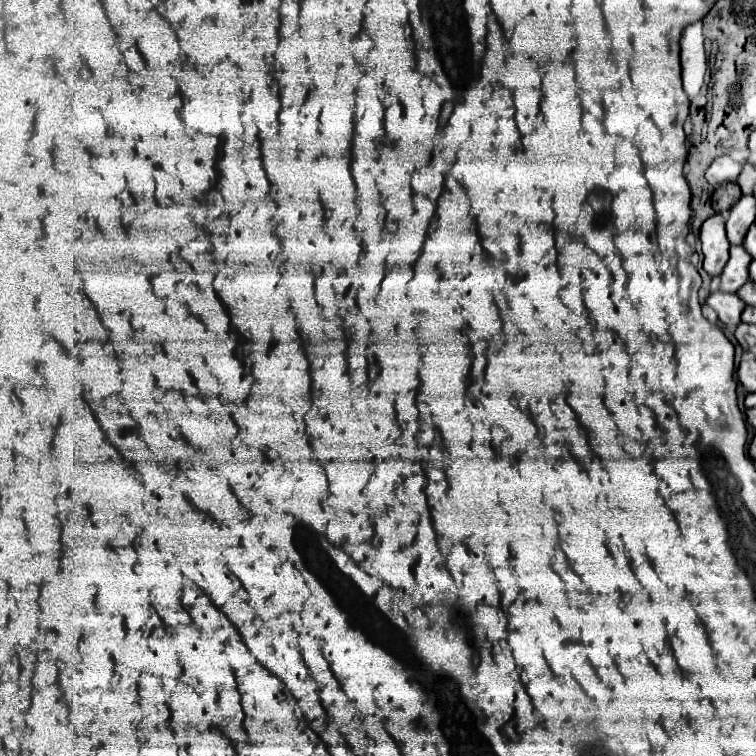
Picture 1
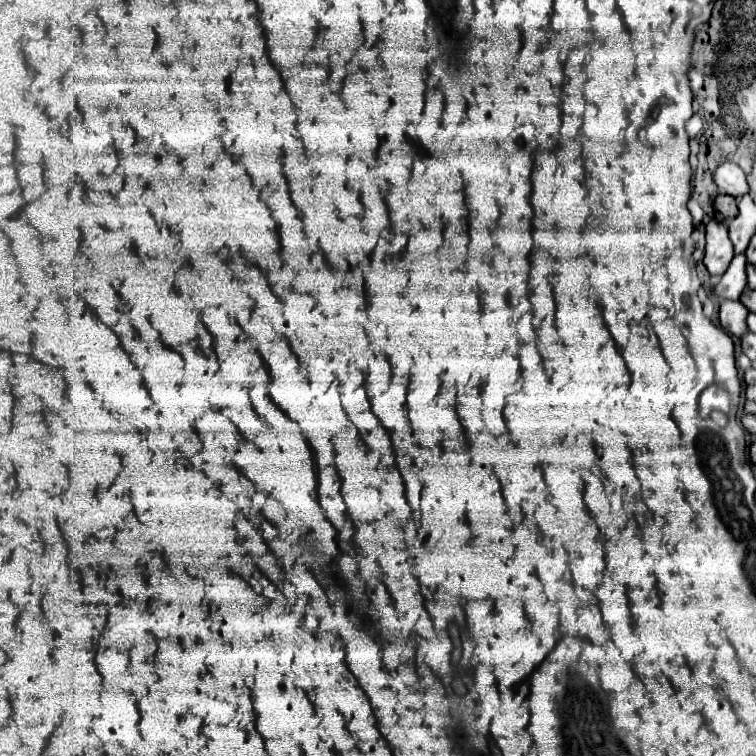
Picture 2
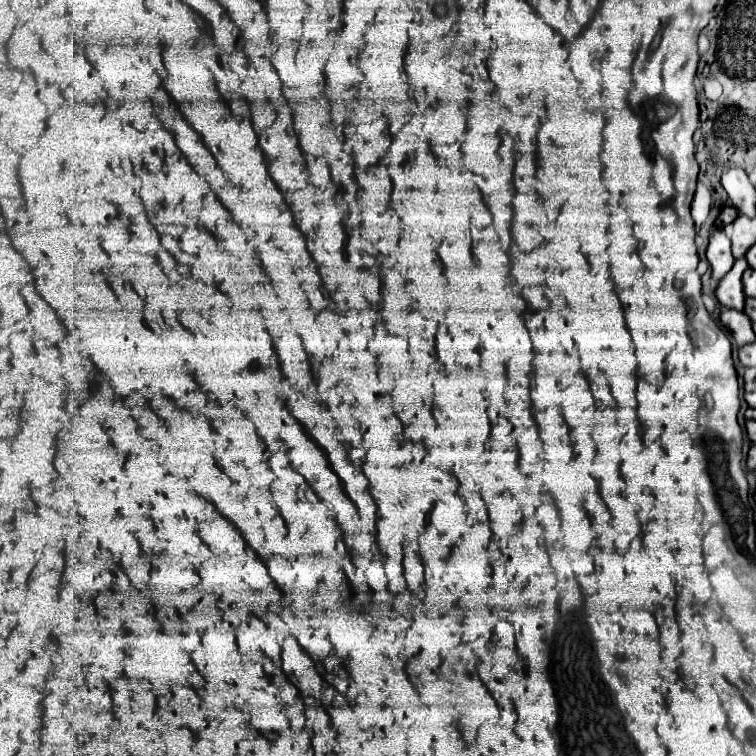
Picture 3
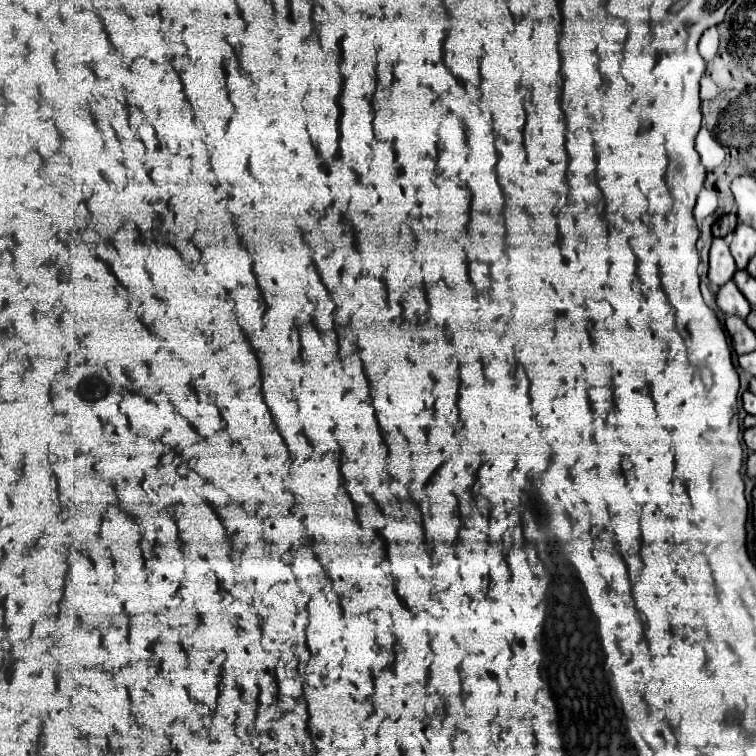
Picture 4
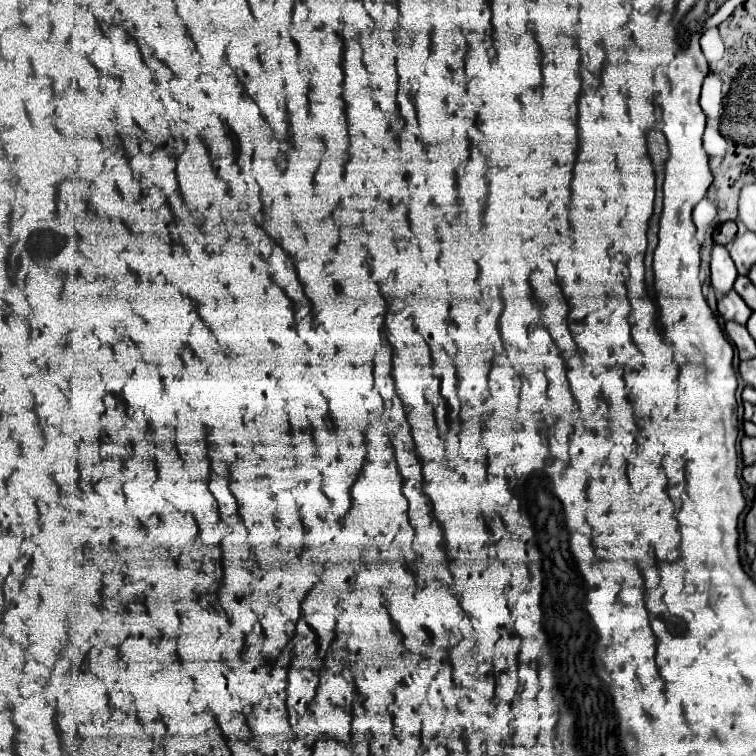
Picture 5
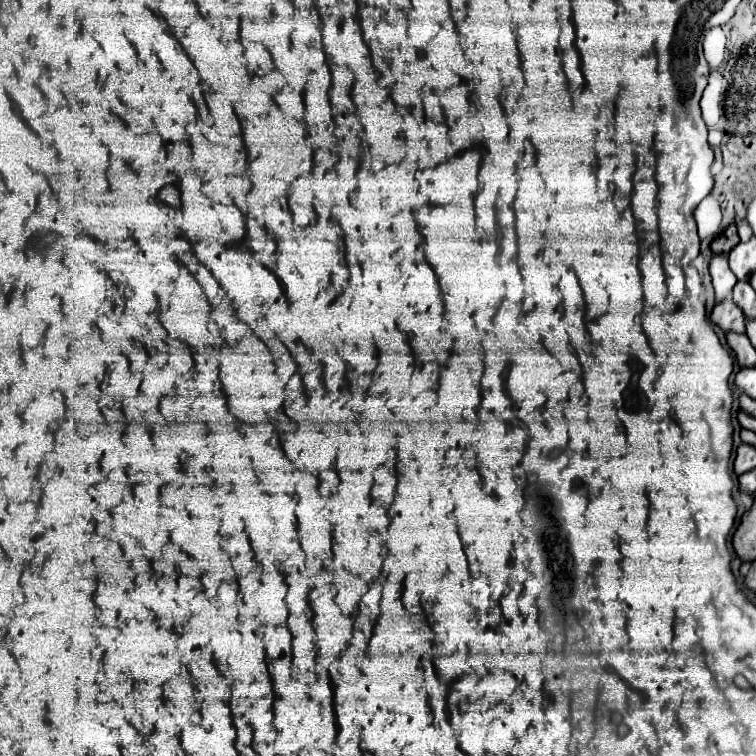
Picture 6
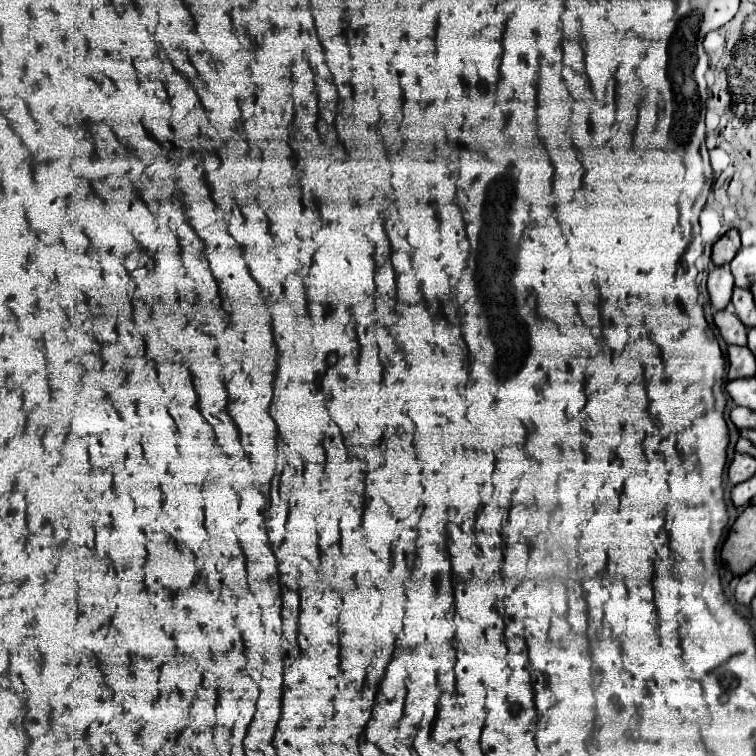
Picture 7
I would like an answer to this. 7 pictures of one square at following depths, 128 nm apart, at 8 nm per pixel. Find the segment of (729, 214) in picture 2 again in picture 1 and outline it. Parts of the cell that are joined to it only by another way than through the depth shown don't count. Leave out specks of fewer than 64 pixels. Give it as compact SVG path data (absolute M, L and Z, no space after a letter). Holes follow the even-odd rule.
M724 184L722 188L716 188L712 194L712 208L714 212L726 212L732 208L732 204L736 204L736 200L740 200L742 192L738 184Z

